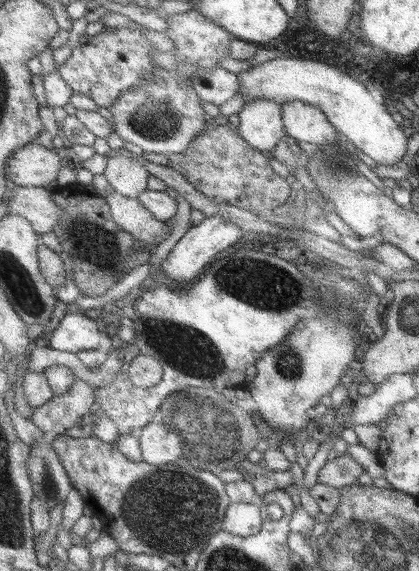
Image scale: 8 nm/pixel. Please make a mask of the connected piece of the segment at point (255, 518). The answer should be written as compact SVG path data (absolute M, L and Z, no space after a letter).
M232 502L224 524L224 531L248 538L263 531L263 525L262 503Z

